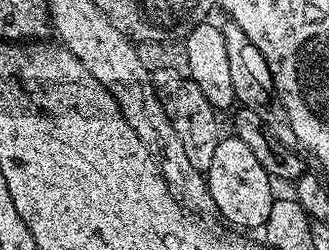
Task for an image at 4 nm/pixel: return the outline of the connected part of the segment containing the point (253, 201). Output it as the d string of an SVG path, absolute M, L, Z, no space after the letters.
M234 134L224 135L217 150L213 150L213 162L205 175L209 194L215 203L214 211L220 212L231 223L228 225L239 230L262 229L266 225L273 203L273 178L263 169L261 162L257 162L257 154L253 154L251 144L241 142L241 138Z

